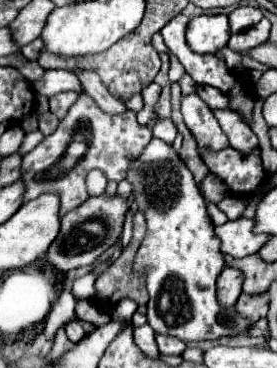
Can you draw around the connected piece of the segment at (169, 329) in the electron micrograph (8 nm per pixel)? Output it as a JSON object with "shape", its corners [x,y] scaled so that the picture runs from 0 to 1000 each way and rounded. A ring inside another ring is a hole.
{"shape":[[[549,378],[520,416],[477,438],[462,481],[477,497],[477,552],[491,552],[498,573],[527,584],[534,601],[534,628],[527,644],[491,688],[484,731],[527,747],[527,780],[542,796],[534,818],[534,883],[563,905],[621,910],[657,921],[664,932],[686,927],[736,927],[736,921],[794,921],[794,916],[852,916],[852,910],[888,910],[895,894],[917,883],[895,861],[859,856],[838,834],[801,834],[780,813],[780,753],[794,736],[816,726],[809,698],[794,688],[794,655],[773,639],[773,617],[758,606],[751,573],[744,573],[744,546],[693,481],[693,470],[657,448],[650,427],[628,416],[621,394]]]}

